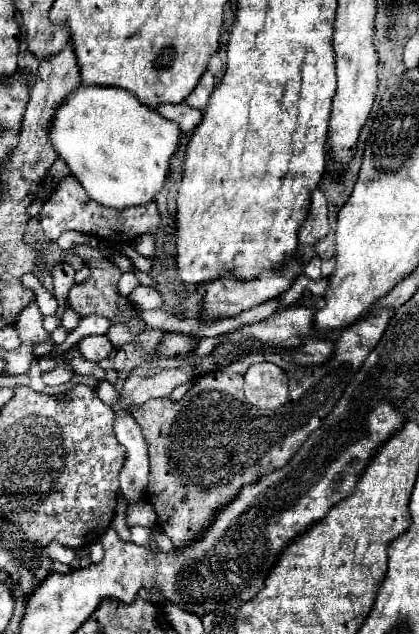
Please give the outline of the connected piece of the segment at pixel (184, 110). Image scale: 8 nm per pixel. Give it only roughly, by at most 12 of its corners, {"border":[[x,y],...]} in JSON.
{"border":[[186,103],[160,105],[158,113],[192,133],[203,113]]}

